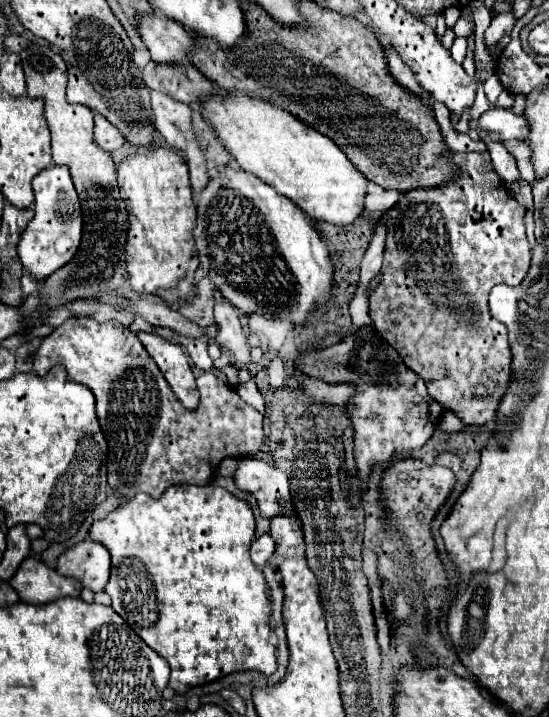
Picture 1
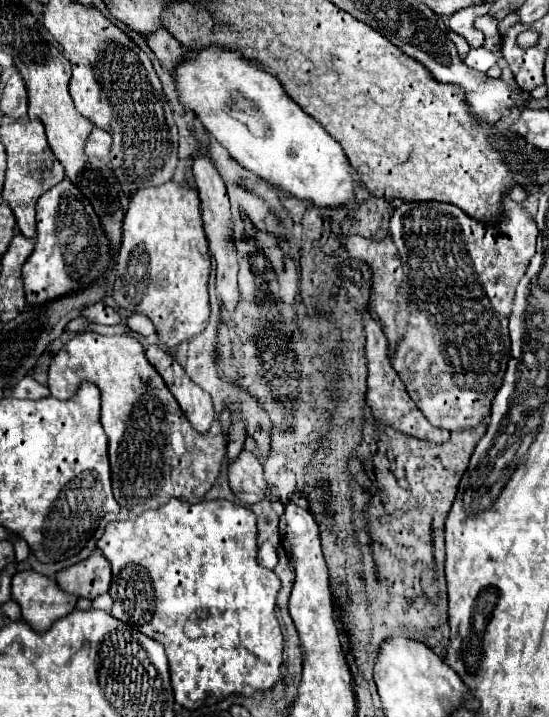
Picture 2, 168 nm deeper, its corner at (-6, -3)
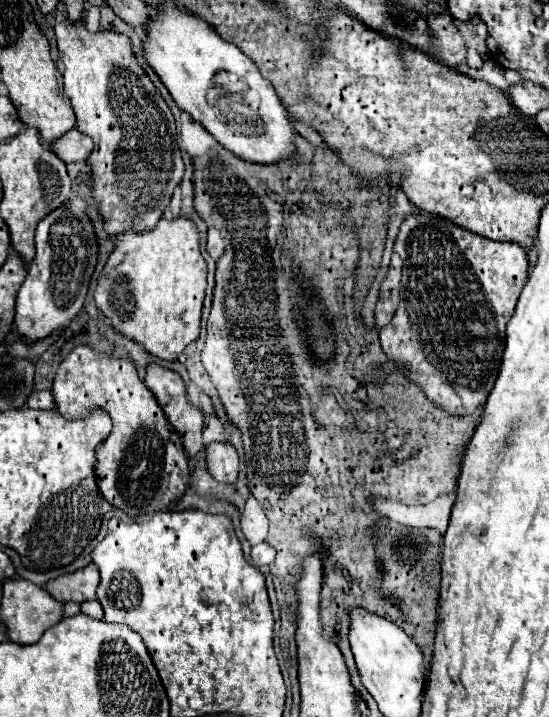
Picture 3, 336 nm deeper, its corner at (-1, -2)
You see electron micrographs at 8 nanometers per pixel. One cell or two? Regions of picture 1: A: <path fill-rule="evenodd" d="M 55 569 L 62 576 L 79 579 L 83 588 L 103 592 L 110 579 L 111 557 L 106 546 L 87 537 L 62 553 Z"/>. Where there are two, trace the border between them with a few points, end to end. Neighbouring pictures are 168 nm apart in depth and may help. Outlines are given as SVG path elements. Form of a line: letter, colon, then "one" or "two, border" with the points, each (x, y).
A: one

